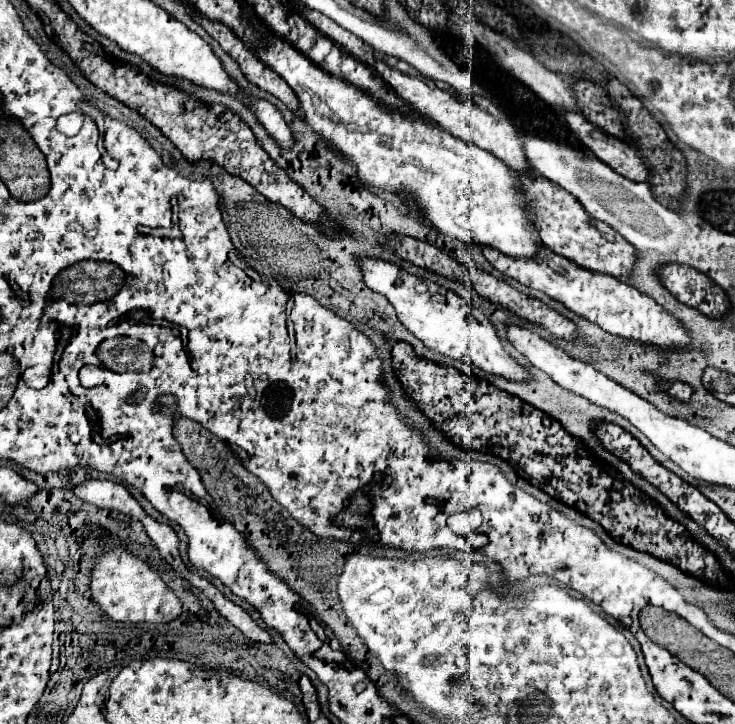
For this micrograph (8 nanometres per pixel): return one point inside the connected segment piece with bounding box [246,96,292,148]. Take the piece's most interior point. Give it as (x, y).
(271, 119)

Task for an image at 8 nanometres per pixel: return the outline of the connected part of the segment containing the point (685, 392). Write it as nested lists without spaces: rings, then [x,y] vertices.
[[[672,382],[672,384],[666,384],[666,392],[678,400],[688,400],[692,390],[688,384],[682,384],[682,382]]]

